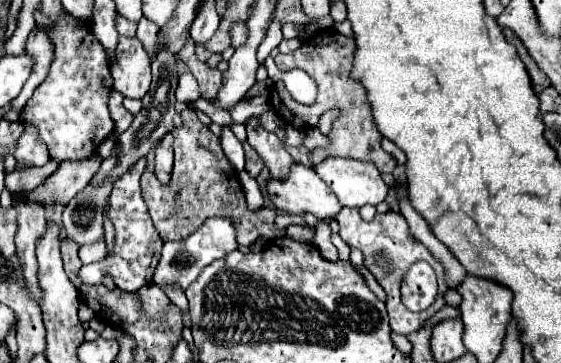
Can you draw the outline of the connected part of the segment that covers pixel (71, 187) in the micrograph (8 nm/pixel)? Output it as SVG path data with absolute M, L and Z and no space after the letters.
M94 153L94 157L86 157L86 161L64 161L60 169L34 191L30 191L28 197L42 205L52 201L66 205L76 193L80 193L90 183L90 179L100 169L100 163L102 157L98 153Z

